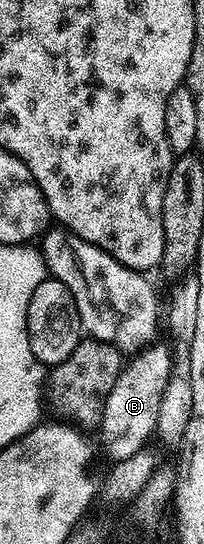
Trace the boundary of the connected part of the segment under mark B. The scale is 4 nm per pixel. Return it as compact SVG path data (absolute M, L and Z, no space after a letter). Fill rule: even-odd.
M160 346L146 347L125 362L118 381L114 381L114 389L110 389L110 397L106 397L98 434L109 460L134 457L134 453L145 450L148 438L156 431L156 422L162 419L160 402L172 375L172 351Z

